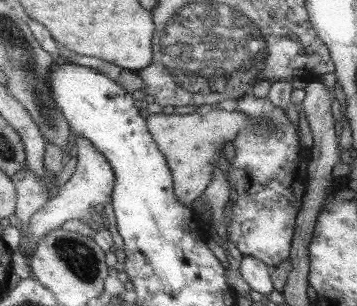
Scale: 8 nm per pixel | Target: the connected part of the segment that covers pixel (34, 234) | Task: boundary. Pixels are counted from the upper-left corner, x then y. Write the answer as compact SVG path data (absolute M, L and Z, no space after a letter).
M75 136L75 147L77 147L75 172L58 187L57 194L50 198L49 203L31 218L31 225L26 235L31 241L35 239L37 242L43 239L45 235L59 229L60 225L69 219L79 220L91 217L91 211L95 205L104 206L112 198L112 184L115 182L115 176L104 155L101 155L101 152L97 151L83 136Z

